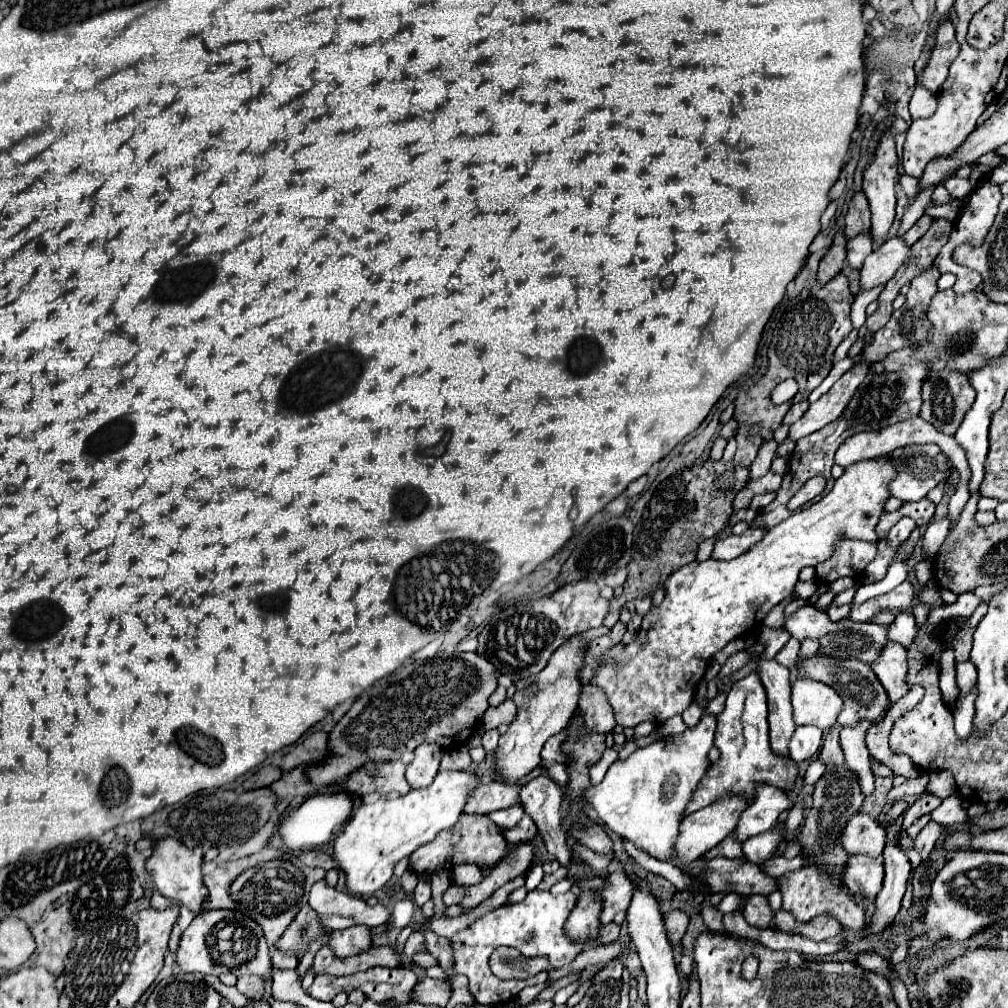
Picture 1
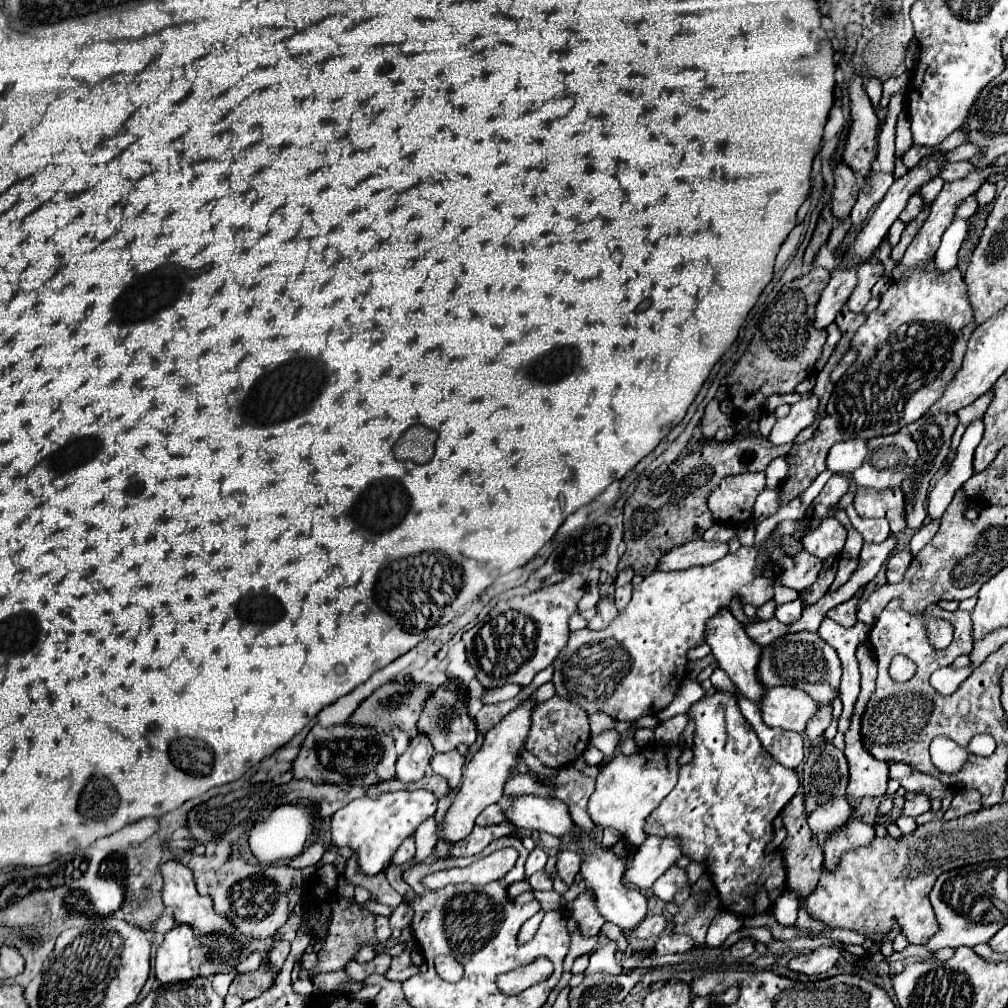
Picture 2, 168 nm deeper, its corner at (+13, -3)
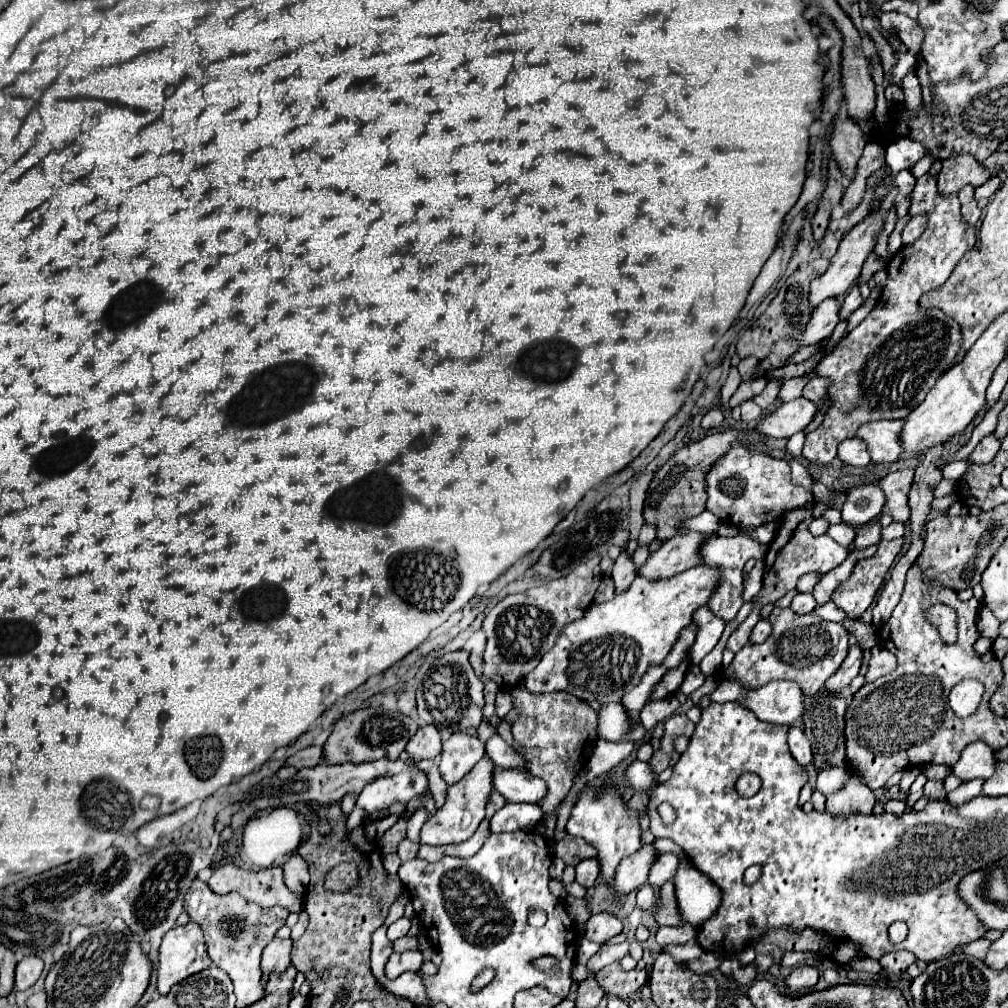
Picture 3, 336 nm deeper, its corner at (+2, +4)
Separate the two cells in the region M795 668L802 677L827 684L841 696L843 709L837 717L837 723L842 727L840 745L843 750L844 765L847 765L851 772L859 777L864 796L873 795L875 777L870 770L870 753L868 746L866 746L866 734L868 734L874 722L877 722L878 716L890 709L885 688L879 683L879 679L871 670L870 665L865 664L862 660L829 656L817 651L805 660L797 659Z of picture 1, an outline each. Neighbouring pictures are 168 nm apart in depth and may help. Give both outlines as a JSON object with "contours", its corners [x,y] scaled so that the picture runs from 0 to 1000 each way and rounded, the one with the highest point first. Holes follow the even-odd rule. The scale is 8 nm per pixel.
{"contours":[[[[811,646],[799,655],[791,654],[789,663],[796,672],[820,679],[821,682],[827,683],[828,687],[832,688],[836,703],[830,711],[830,717],[834,721],[847,720],[857,713],[870,716],[871,710],[883,703],[878,683],[872,678],[872,674],[864,665],[863,660],[858,659],[855,655],[822,651]]],[[[857,713],[847,720],[835,721],[833,739],[836,744],[837,759],[840,759],[852,771],[858,791],[866,789],[868,771],[863,764],[862,743],[859,740],[859,728],[867,715]]]]}

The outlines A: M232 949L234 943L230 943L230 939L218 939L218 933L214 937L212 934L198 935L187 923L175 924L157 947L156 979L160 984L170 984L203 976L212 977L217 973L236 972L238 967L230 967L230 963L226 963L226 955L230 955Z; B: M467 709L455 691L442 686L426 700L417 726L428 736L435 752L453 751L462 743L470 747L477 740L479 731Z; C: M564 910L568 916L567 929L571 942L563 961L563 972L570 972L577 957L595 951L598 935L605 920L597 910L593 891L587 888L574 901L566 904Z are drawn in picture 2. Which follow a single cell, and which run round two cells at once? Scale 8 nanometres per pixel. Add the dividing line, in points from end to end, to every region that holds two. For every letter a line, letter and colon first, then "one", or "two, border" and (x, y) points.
A: one
B: one
C: two, border (568, 917), (571, 916), (577, 922), (582, 935), (597, 936)

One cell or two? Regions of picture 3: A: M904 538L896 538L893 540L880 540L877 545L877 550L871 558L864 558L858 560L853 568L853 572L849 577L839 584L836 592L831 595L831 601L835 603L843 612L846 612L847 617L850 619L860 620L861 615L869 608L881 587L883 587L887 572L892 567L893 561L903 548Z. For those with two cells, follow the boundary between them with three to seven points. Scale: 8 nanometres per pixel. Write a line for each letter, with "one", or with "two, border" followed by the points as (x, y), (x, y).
A: one

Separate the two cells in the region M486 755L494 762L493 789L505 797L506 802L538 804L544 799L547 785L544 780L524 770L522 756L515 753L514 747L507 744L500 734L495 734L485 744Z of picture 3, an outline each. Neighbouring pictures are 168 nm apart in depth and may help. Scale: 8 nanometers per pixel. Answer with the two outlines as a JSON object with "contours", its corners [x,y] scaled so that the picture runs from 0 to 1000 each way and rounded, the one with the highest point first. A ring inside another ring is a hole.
{"contours":[[[[493,727],[488,732],[485,732],[481,741],[482,749],[487,752],[490,759],[498,760],[498,762],[515,762],[520,764],[518,750],[511,747],[510,741],[503,738],[496,728]]],[[[490,759],[489,783],[496,786],[502,796],[534,798],[540,793],[543,779],[521,764]]]]}

